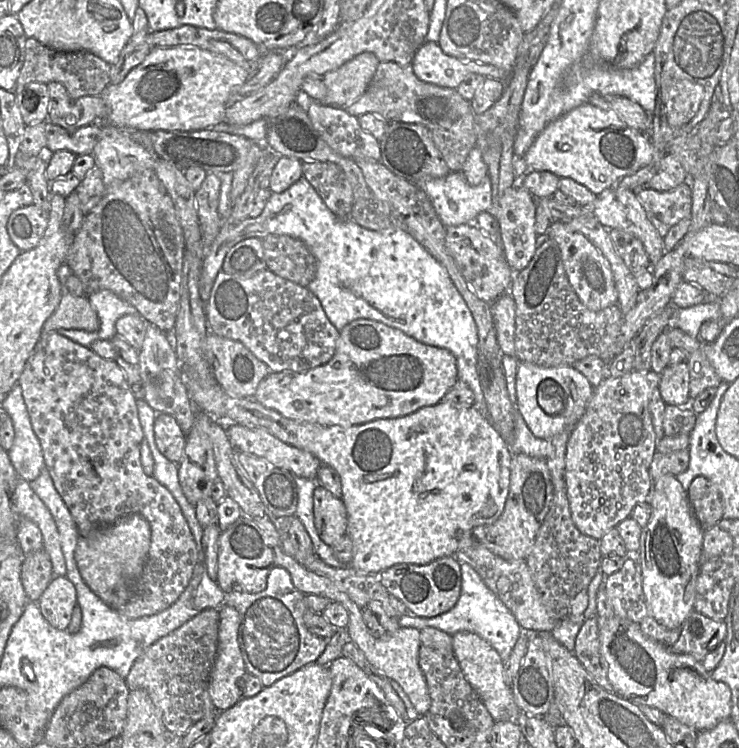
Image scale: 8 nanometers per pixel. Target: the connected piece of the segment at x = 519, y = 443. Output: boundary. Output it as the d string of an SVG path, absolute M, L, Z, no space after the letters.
M517 410L515 413L515 433L510 449L513 454L524 453L531 457L547 459L551 456L552 444L550 440L534 436Z

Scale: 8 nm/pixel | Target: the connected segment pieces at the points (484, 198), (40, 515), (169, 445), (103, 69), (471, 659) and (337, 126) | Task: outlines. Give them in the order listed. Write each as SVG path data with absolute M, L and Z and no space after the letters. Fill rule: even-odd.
M450 172L441 178L423 179L414 183L429 197L445 228L462 224L474 224L476 217L493 206L492 184L489 175L477 186L471 186L462 172Z
M19 479L12 495L12 505L19 517L32 520L41 530L44 549L51 559L53 576L65 576L66 563L55 520L47 506L25 480Z
M157 414L154 438L161 454L169 461L179 465L186 445L186 434L173 416Z
M33 38L25 42L25 60L16 82L16 88L30 82L61 83L72 98L97 96L109 85L111 65L87 51L58 52Z
M471 632L452 635L454 655L462 673L487 708L494 722L515 721L521 712L516 705L511 686L504 679L504 662L497 651L483 638Z
M300 91L300 95L298 95L298 103L308 112L314 128L334 151L348 158L380 160L379 141L361 128L356 116L350 115L344 108L324 105L312 100L303 91Z

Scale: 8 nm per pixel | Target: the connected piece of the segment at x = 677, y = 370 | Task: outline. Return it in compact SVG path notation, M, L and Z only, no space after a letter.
M683 361L675 365L668 365L660 373L658 392L667 405L689 406L691 403L689 384L689 367L687 362Z

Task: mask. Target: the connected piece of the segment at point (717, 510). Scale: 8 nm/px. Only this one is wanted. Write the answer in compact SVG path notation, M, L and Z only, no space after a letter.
M703 476L695 477L688 499L701 527L706 530L723 519L723 504L717 487Z

